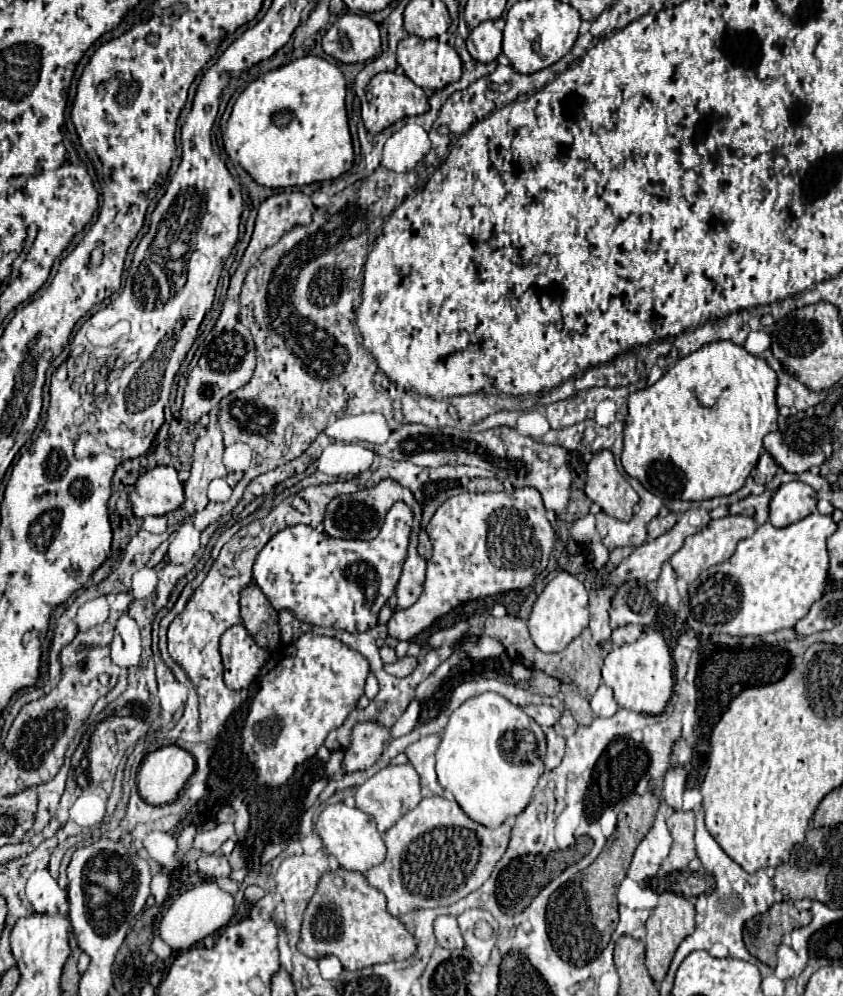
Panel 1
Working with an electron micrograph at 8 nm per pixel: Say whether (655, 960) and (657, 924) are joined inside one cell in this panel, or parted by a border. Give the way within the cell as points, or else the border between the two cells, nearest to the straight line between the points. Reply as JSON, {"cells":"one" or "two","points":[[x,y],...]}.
{"cells":"one","points":[[649,940]]}

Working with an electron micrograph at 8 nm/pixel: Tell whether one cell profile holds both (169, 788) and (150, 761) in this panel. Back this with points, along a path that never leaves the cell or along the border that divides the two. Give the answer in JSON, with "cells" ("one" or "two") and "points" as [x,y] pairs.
{"cells":"one","points":[[161,775]]}

